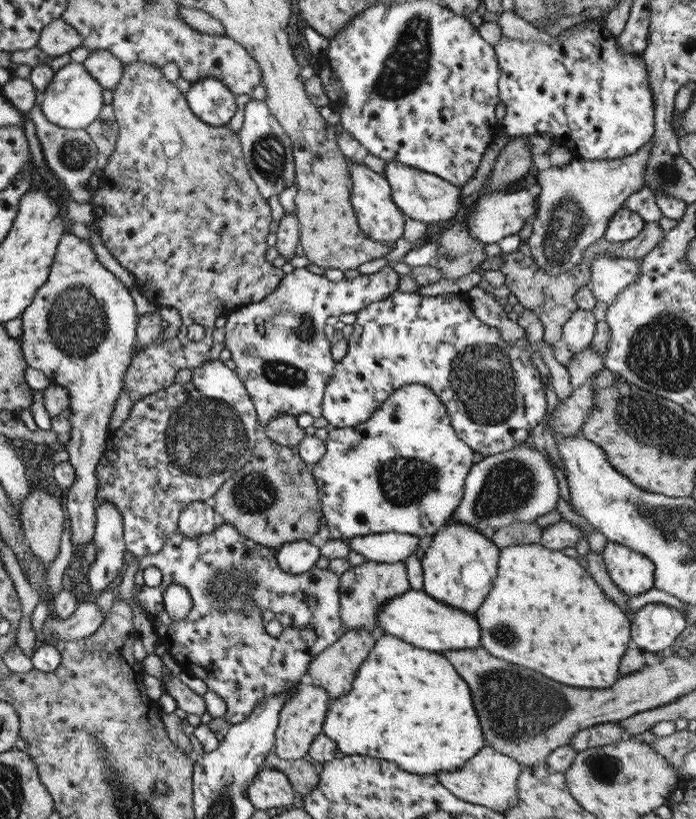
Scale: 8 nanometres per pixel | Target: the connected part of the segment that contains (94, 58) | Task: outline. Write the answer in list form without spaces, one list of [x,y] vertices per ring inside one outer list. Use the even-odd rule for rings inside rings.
[[[95,50],[89,53],[82,65],[99,83],[99,86],[110,91],[123,74],[121,61],[107,50]]]

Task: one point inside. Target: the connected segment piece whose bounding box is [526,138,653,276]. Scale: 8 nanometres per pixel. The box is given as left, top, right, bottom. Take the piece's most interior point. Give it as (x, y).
(575, 201)

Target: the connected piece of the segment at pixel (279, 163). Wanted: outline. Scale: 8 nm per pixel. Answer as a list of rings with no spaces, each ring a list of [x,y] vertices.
[[[249,99],[242,109],[243,125],[237,133],[241,144],[241,158],[247,174],[259,190],[260,198],[268,202],[287,186],[295,185],[291,140],[275,121],[275,116],[269,114],[264,101]]]

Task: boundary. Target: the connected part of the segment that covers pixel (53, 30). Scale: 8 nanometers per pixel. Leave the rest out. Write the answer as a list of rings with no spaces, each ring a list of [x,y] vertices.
[[[56,18],[39,31],[36,46],[45,56],[55,58],[68,54],[80,44],[81,36],[73,30],[73,26],[65,24],[63,18]]]

